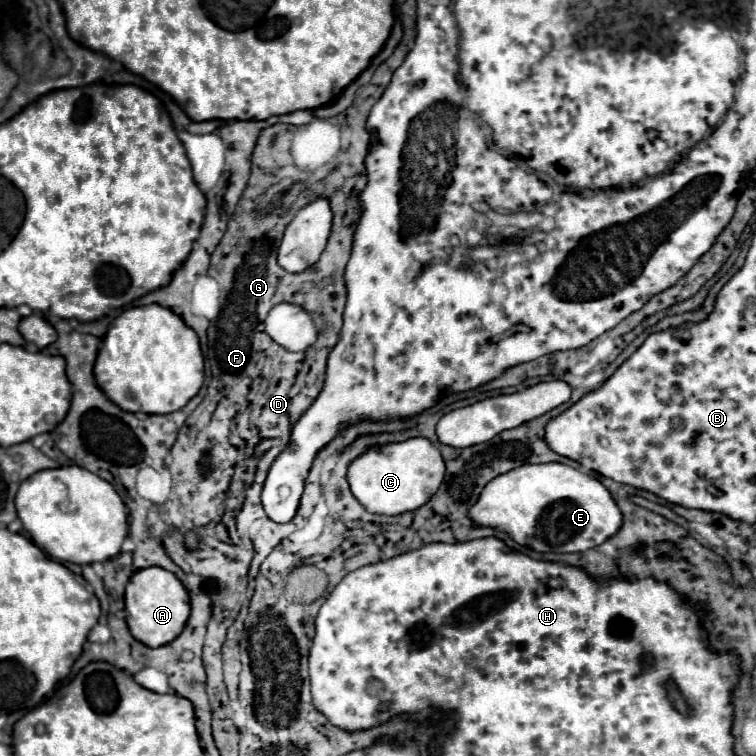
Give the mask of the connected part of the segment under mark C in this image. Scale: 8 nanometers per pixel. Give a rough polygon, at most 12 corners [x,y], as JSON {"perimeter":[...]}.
{"perimeter":[[427,438],[369,448],[349,468],[371,514],[421,508],[445,464]]}

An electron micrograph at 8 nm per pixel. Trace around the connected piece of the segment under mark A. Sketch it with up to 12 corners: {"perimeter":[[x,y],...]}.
{"perimeter":[[137,570],[125,590],[133,638],[159,648],[183,632],[189,594],[173,572]]}

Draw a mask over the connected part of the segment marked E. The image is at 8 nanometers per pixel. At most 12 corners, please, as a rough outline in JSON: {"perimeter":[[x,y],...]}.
{"perimeter":[[549,462],[491,480],[471,520],[537,552],[583,552],[623,514]]}

